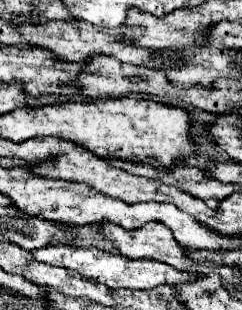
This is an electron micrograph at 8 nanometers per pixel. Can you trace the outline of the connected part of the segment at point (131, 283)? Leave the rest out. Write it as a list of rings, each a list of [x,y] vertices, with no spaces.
[[[58,245],[58,247],[44,247],[32,251],[34,257],[42,263],[50,263],[56,267],[66,267],[72,271],[78,271],[82,277],[102,283],[110,289],[154,289],[158,285],[182,285],[186,281],[198,281],[200,273],[186,273],[178,271],[166,263],[152,261],[152,259],[128,259],[118,253],[108,253],[96,247],[68,247],[68,245]]]

